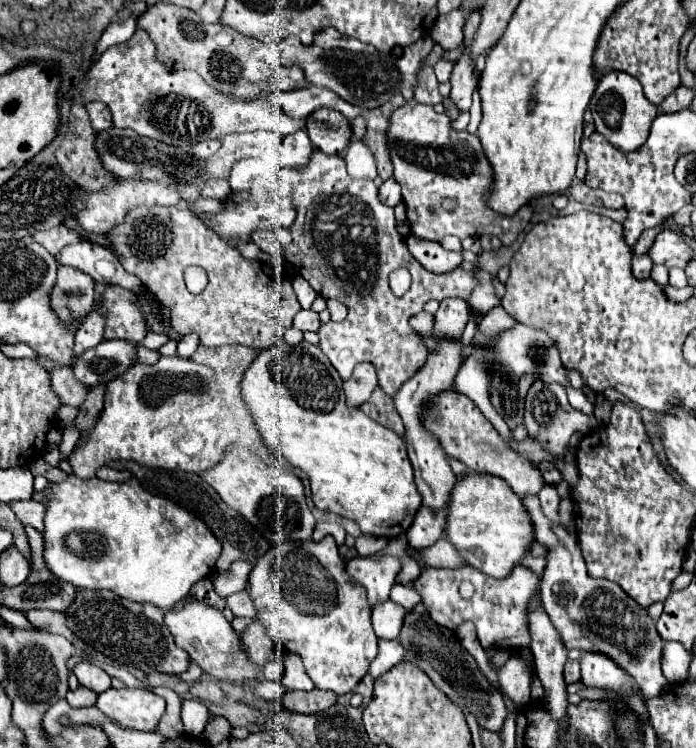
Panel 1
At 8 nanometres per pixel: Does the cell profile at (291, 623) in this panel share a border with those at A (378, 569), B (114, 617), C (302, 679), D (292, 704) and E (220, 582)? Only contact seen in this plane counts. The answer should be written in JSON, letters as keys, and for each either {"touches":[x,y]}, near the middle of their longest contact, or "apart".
{"A":{"touches":[357,585]},"B":"apart","C":{"touches":[303,666]},"D":{"touches":[326,690]},"E":{"touches":[248,576]}}

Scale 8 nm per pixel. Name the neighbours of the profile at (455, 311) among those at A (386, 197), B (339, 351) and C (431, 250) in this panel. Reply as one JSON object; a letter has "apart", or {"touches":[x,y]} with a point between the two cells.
{"A":"apart","B":{"touches":[454,297]},"C":"apart"}

